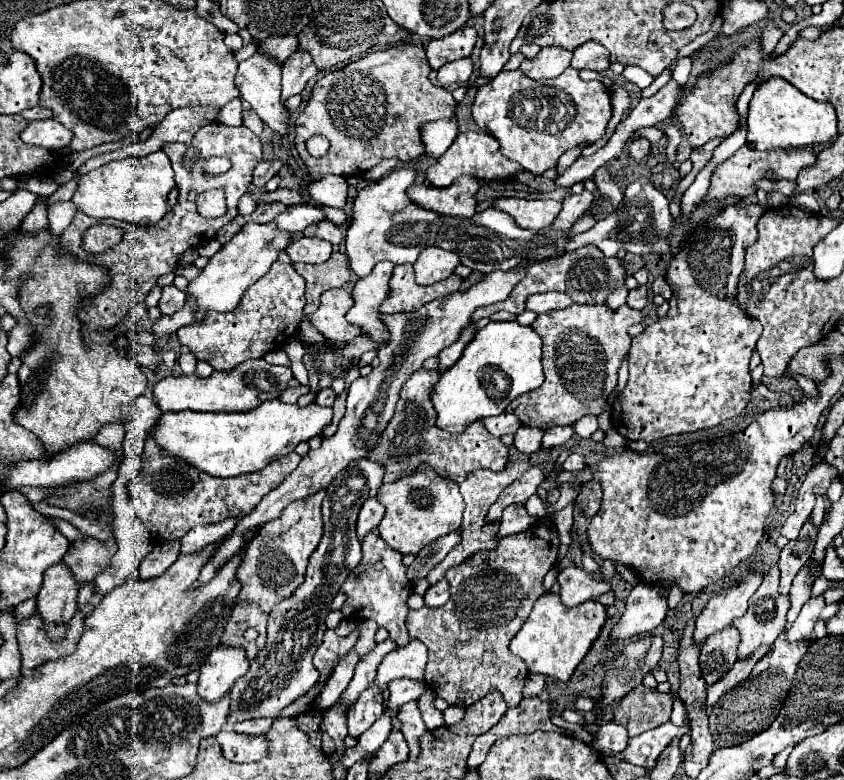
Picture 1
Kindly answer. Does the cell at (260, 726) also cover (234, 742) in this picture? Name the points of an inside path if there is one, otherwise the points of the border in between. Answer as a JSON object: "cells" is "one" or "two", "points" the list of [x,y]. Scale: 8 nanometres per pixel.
{"cells":"two","points":[[233,729],[237,733],[242,733],[245,735],[265,736]]}

